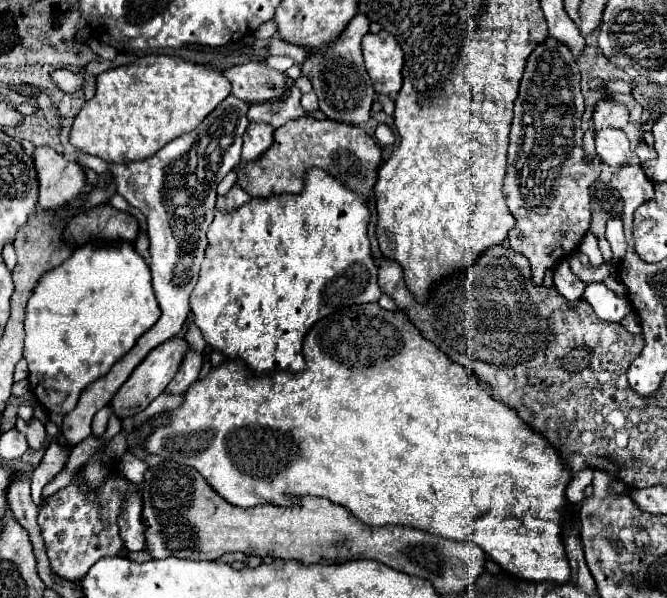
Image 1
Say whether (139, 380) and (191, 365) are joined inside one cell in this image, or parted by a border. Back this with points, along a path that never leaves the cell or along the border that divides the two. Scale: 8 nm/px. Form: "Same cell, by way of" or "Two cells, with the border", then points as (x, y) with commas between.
Two cells, with the border (164, 392), (168, 383), (180, 370), (182, 361), (186, 357), (189, 348)

